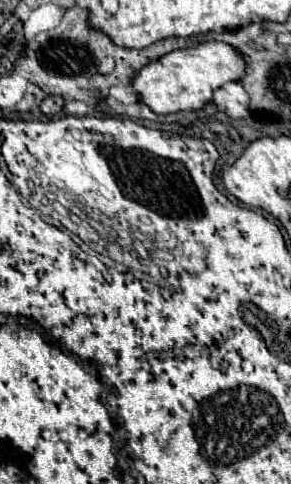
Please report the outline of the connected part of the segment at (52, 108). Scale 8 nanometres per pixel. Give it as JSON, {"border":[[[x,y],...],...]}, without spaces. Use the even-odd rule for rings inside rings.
{"border":[[[47,96],[43,102],[41,102],[41,112],[47,114],[47,116],[55,116],[63,110],[63,104],[65,100],[61,96]]]}

